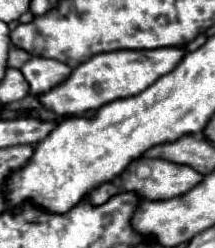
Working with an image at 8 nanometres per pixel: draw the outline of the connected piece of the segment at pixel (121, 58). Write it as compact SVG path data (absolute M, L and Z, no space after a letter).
M180 47L174 49L150 49L150 51L110 51L110 53L98 53L86 63L78 65L72 75L62 81L62 85L56 85L48 93L38 95L38 101L44 109L54 111L56 115L84 115L86 111L98 109L110 101L116 101L118 97L132 97L134 93L140 93L150 85L150 81L156 81L162 77L162 73L170 73L174 65L182 59L184 51Z

